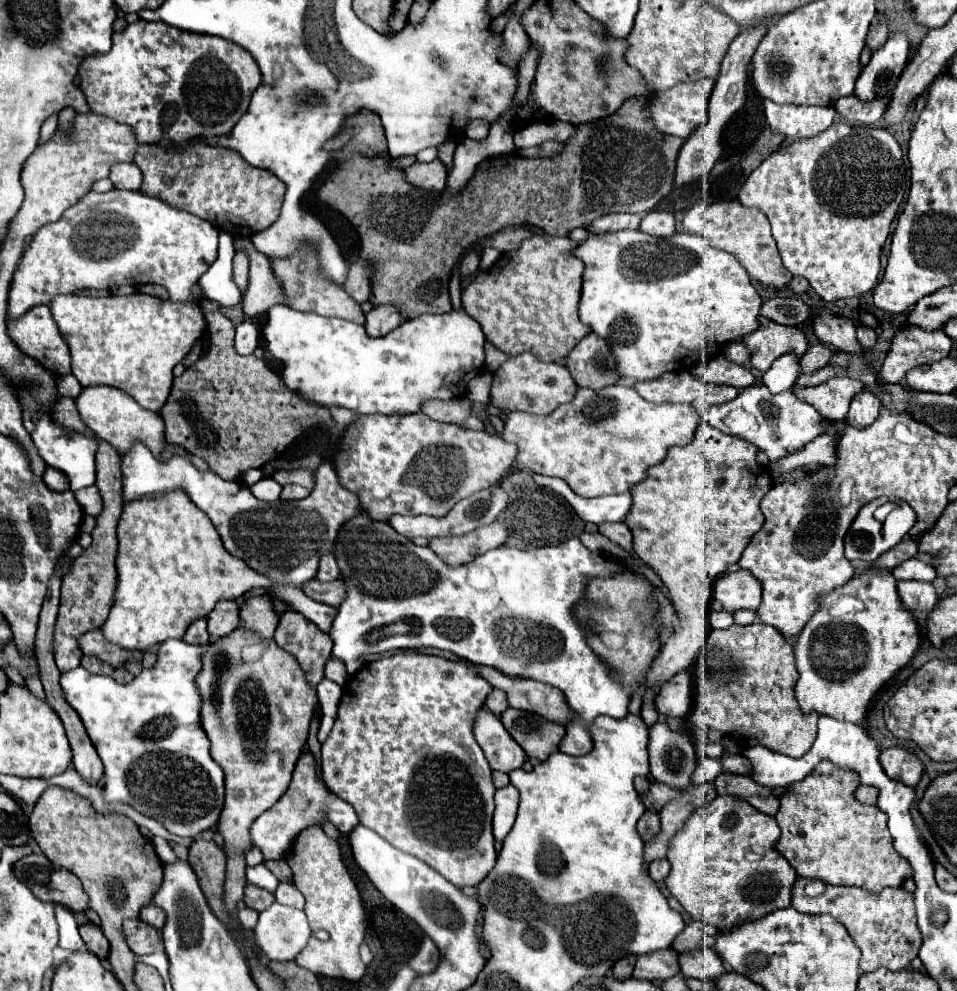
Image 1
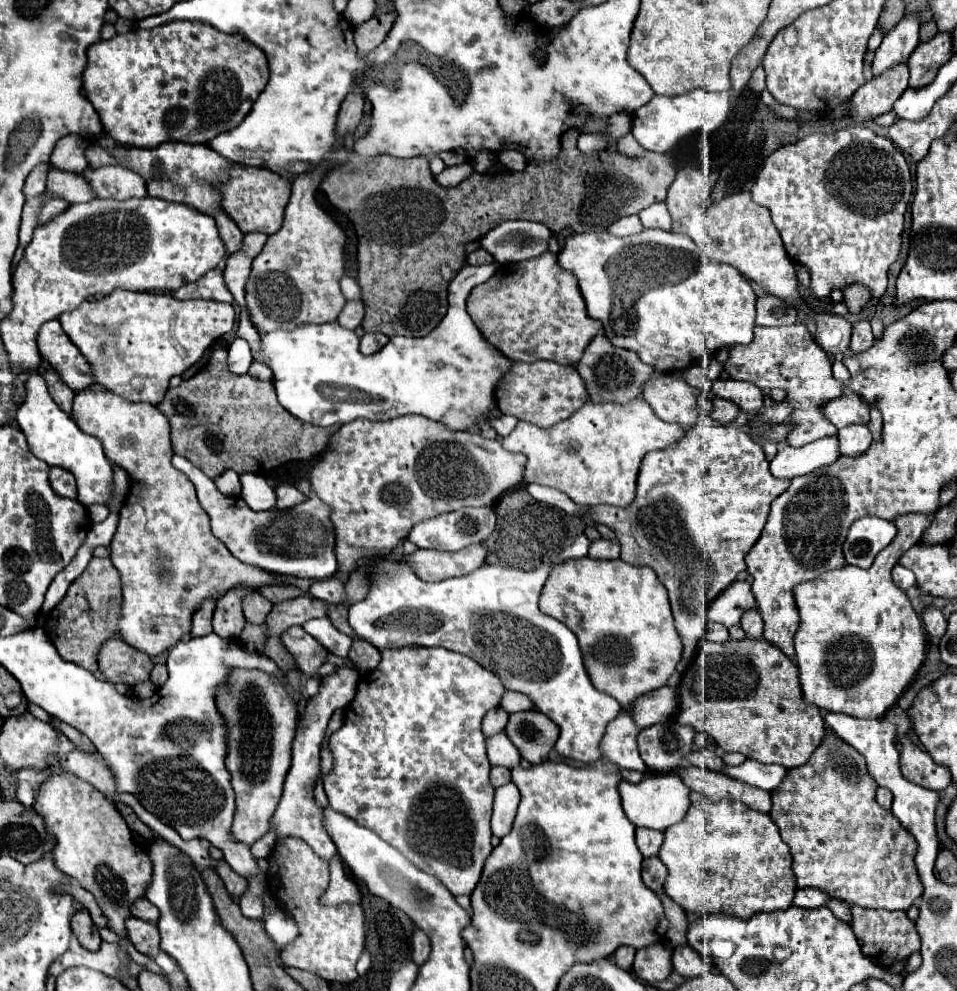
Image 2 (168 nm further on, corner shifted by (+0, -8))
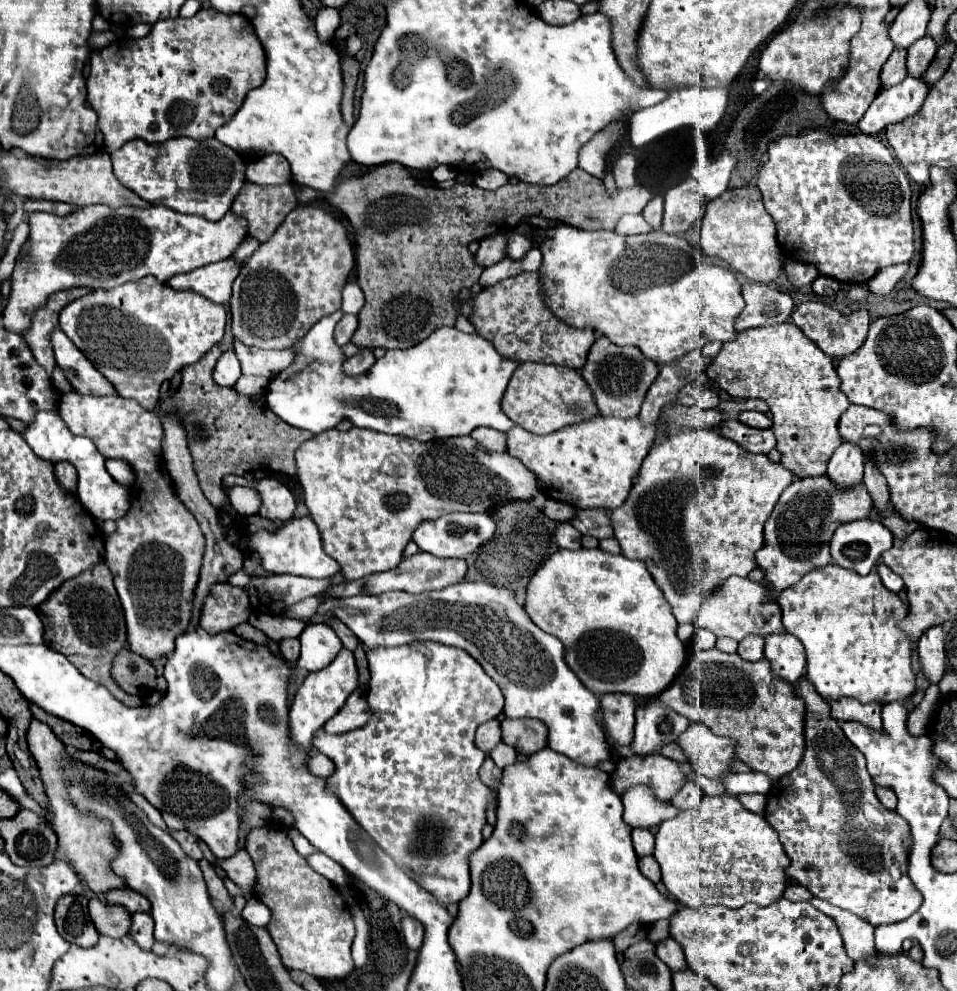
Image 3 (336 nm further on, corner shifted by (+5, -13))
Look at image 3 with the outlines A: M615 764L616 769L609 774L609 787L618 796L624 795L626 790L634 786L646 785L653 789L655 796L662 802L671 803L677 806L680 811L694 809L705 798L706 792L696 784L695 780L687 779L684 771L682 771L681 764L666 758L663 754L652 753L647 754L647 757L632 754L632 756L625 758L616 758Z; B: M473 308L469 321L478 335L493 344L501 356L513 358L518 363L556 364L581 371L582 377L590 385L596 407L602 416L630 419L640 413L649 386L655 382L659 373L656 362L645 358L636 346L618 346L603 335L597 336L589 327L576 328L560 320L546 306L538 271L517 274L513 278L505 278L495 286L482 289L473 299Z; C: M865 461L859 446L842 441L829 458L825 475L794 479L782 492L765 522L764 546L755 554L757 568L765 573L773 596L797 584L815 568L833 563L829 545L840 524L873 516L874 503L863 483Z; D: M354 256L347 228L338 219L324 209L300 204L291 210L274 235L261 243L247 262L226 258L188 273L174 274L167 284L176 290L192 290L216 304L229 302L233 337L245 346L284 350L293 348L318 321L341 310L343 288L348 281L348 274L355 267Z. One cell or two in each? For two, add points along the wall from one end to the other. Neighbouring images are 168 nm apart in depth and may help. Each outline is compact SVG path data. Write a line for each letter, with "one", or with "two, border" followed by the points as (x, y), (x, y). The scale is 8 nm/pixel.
A: two, border (687, 779), (673, 796), (671, 802)
B: two, border (597, 336), (589, 347), (585, 364), (581, 370)
C: two, border (824, 475), (840, 489), (862, 483)
D: two, border (243, 263), (232, 282), (232, 293), (229, 301)

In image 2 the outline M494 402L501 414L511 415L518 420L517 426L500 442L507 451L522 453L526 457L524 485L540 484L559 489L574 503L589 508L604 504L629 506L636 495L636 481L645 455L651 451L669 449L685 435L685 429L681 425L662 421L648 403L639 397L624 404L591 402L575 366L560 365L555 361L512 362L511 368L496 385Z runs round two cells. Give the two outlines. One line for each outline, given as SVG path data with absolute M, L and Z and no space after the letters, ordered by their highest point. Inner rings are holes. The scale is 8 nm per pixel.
M537 360L534 363L512 362L494 390L495 406L501 414L511 415L537 427L549 428L568 419L590 401L583 379L575 366L560 365L555 361Z
M638 397L624 404L587 401L568 419L563 419L549 428L537 427L527 421L518 420L517 426L500 442L507 451L522 453L526 457L527 463L523 472L524 485L540 484L559 489L574 503L586 505L589 508L604 504L625 507L629 506L635 498L639 468L645 455L651 451L673 447L684 435L685 429L681 425L662 421L651 410L648 403Z

